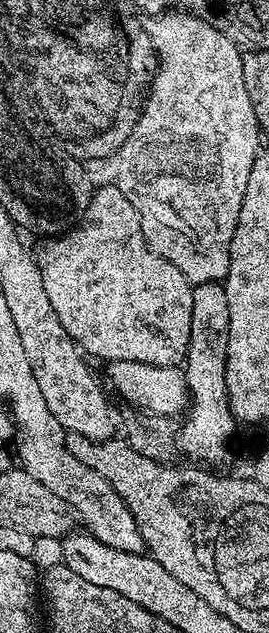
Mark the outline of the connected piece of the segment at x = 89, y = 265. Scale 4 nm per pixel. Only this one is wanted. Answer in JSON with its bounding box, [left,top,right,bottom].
[36,185,194,367]

